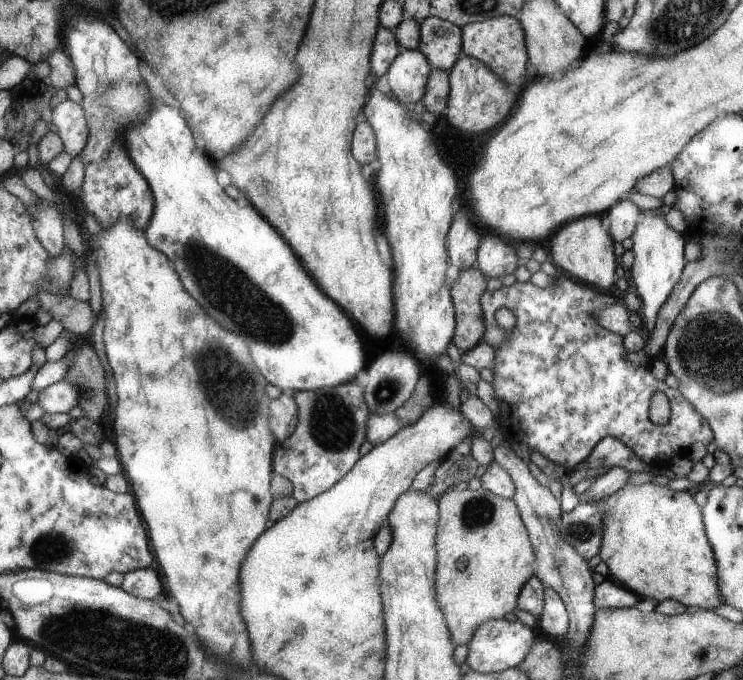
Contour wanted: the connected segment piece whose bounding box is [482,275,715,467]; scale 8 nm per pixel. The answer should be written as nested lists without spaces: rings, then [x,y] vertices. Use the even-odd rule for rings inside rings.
[[[562,277],[556,278],[554,284],[547,286],[546,288],[540,288],[532,281],[526,281],[521,283],[516,281],[510,286],[502,285],[494,292],[484,291],[482,296],[482,307],[483,307],[483,318],[486,321],[486,332],[483,334],[482,340],[489,344],[492,348],[495,348],[496,358],[492,368],[493,371],[493,382],[491,385],[494,389],[494,394],[497,396],[497,402],[501,405],[511,405],[514,411],[514,416],[518,418],[518,431],[522,436],[516,438],[522,441],[526,446],[529,446],[532,451],[539,452],[542,456],[549,458],[552,462],[559,465],[576,466],[580,462],[586,460],[593,448],[606,436],[613,436],[618,438],[620,442],[623,442],[628,448],[633,450],[636,456],[642,458],[647,463],[656,464],[659,461],[668,461],[674,455],[687,454],[689,448],[694,442],[702,442],[702,444],[708,445],[709,442],[715,437],[714,431],[711,429],[710,423],[705,419],[694,407],[693,404],[686,398],[678,389],[672,390],[668,388],[664,382],[658,382],[652,372],[644,366],[636,366],[632,362],[628,362],[626,358],[626,350],[622,346],[622,336],[618,336],[615,332],[604,328],[595,317],[596,306],[608,306],[614,305],[616,298],[605,294],[604,291],[598,291],[594,287],[588,286],[578,281],[574,282],[571,278]],[[508,309],[516,316],[516,324],[513,329],[506,330],[496,320],[497,310]],[[657,390],[666,394],[670,406],[671,406],[671,418],[666,425],[655,425],[650,421],[648,417],[648,406],[650,406],[650,398]]]

